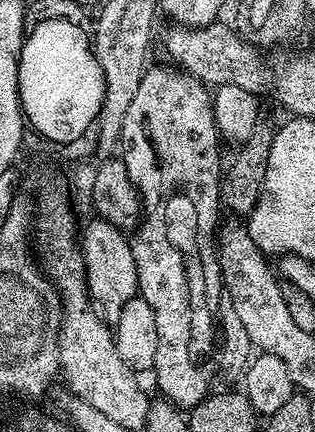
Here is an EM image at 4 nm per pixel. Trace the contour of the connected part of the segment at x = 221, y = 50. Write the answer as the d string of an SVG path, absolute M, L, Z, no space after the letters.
M172 23L167 32L168 52L180 63L180 67L204 85L236 84L250 92L262 93L263 60L259 57L260 49L223 23L206 24L203 28L187 28L184 24Z

